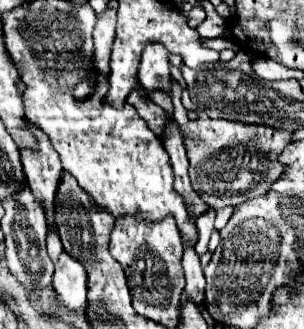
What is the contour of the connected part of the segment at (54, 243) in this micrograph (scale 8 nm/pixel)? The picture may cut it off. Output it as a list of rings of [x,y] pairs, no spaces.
[[[53,229],[53,233],[51,233],[51,235],[47,235],[47,253],[49,253],[49,257],[51,257],[51,261],[53,261],[53,263],[57,263],[59,255],[63,253],[61,239],[57,237],[57,231],[55,231],[55,229]]]

